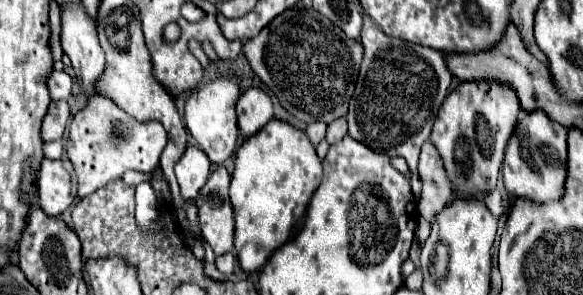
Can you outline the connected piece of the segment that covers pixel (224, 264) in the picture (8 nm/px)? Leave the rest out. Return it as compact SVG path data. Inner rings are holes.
M229 251L229 253L225 253L225 255L215 257L215 267L217 267L221 273L233 273L235 267L237 267L235 255Z

